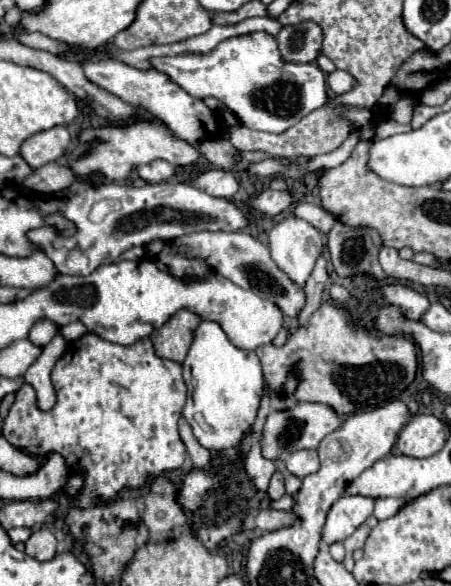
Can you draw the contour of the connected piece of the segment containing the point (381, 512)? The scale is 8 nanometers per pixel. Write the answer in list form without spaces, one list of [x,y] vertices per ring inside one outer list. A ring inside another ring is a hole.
[[[382,497],[382,499],[376,499],[376,507],[374,507],[374,517],[378,521],[382,519],[388,519],[392,515],[396,515],[396,511],[400,507],[404,507],[404,503],[410,503],[412,499],[396,499],[396,497]]]

